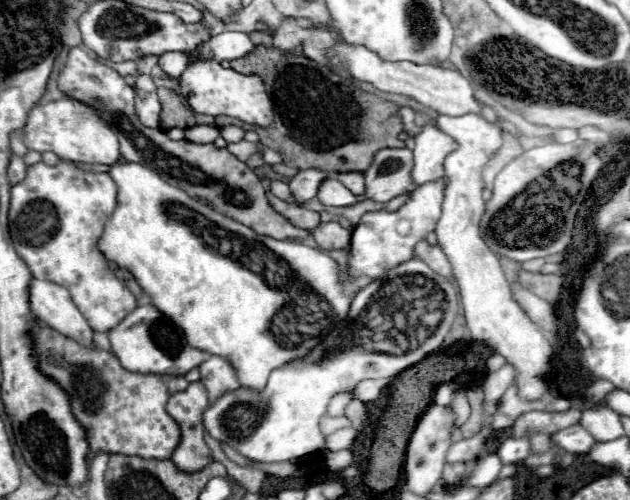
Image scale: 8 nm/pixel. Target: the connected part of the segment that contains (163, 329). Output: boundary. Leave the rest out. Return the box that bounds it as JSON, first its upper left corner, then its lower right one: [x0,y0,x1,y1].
[110,305,208,375]

